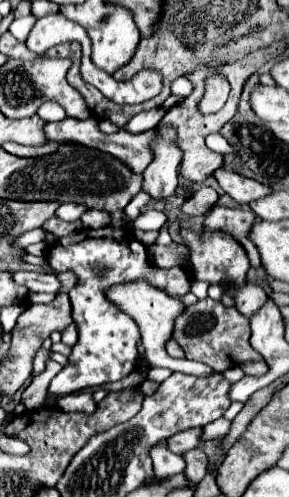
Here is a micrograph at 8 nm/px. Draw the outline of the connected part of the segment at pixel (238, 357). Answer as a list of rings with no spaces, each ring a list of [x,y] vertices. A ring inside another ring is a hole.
[[[205,298],[193,306],[187,306],[177,318],[173,328],[173,338],[185,350],[189,360],[203,362],[215,372],[225,372],[231,366],[239,366],[247,360],[261,360],[261,354],[255,352],[249,344],[249,322],[237,308],[227,308],[217,300]]]

